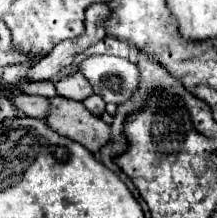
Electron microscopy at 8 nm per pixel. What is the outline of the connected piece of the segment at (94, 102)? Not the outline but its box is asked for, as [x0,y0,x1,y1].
[82,94,106,116]

